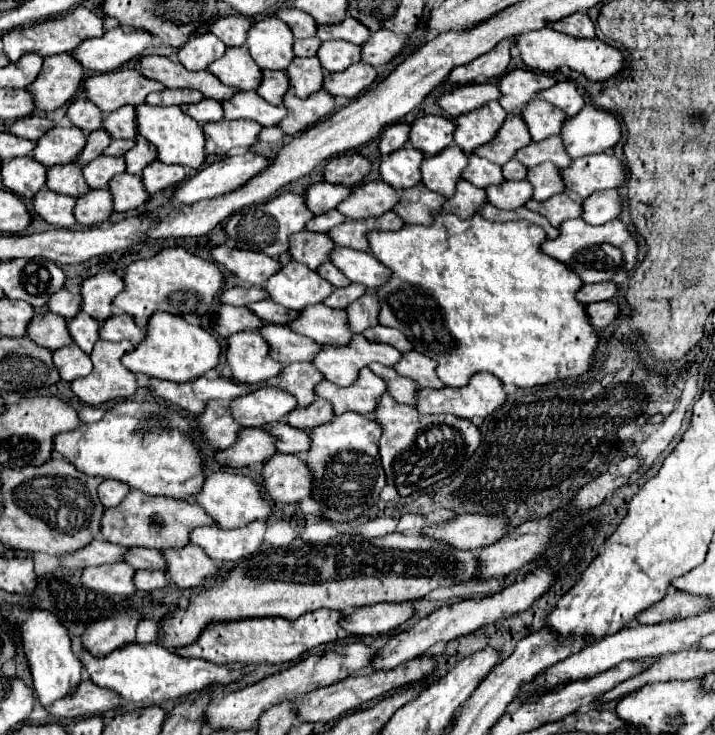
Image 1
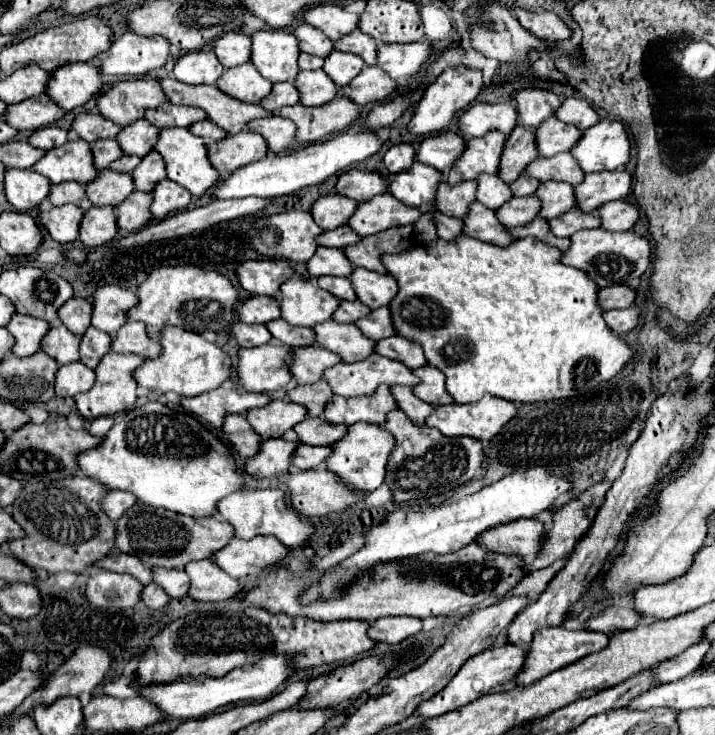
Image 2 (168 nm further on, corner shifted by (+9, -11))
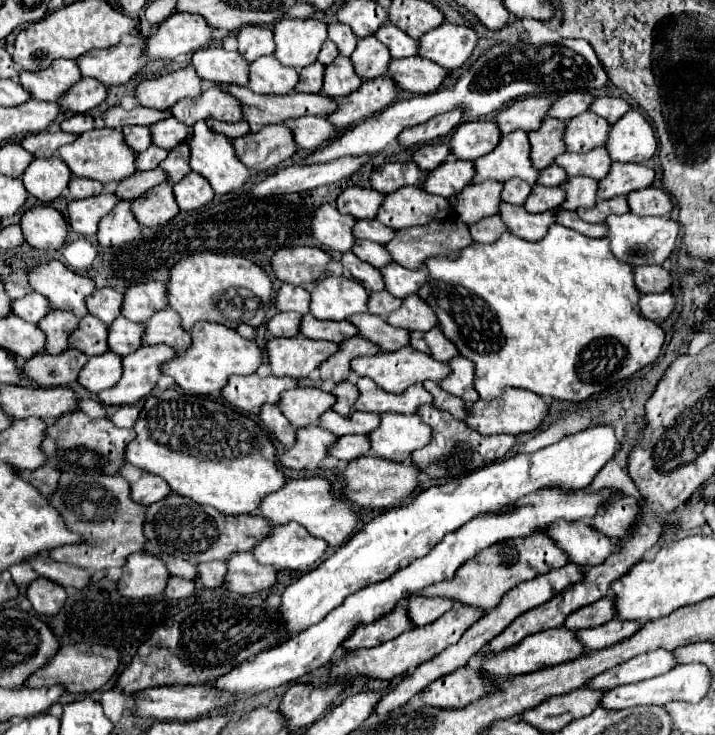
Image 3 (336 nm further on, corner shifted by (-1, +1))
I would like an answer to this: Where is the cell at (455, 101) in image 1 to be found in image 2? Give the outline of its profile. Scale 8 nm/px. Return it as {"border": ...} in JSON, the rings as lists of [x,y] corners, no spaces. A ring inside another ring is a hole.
{"border":[[[474,102],[458,116],[456,124],[466,138],[484,136],[488,130],[500,130],[508,136],[516,126],[516,108],[510,102]]]}

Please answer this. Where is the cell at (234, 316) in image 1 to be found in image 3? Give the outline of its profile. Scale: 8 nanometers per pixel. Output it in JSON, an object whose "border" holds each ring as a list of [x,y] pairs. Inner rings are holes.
{"border":[[[280,312],[268,322],[268,332],[272,336],[298,336],[302,324],[302,314],[298,312]]]}

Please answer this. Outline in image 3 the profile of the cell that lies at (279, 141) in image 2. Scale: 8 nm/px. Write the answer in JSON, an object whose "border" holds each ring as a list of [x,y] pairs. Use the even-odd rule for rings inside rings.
{"border":[[[304,116],[302,120],[290,120],[286,124],[294,132],[294,140],[300,148],[316,150],[338,136],[338,128],[328,120],[320,116]]]}

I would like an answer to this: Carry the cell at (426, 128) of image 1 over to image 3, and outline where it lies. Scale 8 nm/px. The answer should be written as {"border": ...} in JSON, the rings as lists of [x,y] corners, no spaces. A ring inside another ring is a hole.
{"border":[[[494,120],[464,122],[456,128],[450,140],[452,154],[460,160],[476,160],[492,152],[502,138],[502,132]]]}

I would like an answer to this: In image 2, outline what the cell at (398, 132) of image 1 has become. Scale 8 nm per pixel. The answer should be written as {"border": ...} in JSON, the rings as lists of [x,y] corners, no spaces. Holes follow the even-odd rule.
{"border":[[[394,144],[386,150],[384,154],[384,166],[390,174],[396,174],[396,172],[402,172],[402,170],[408,170],[412,166],[412,162],[416,160],[416,150],[410,146],[410,144]]]}

